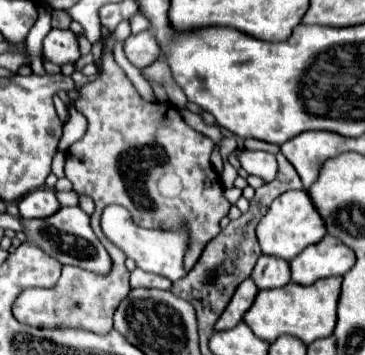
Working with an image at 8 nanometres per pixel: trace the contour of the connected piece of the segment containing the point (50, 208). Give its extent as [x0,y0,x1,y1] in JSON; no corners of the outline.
[18,188,60,218]

